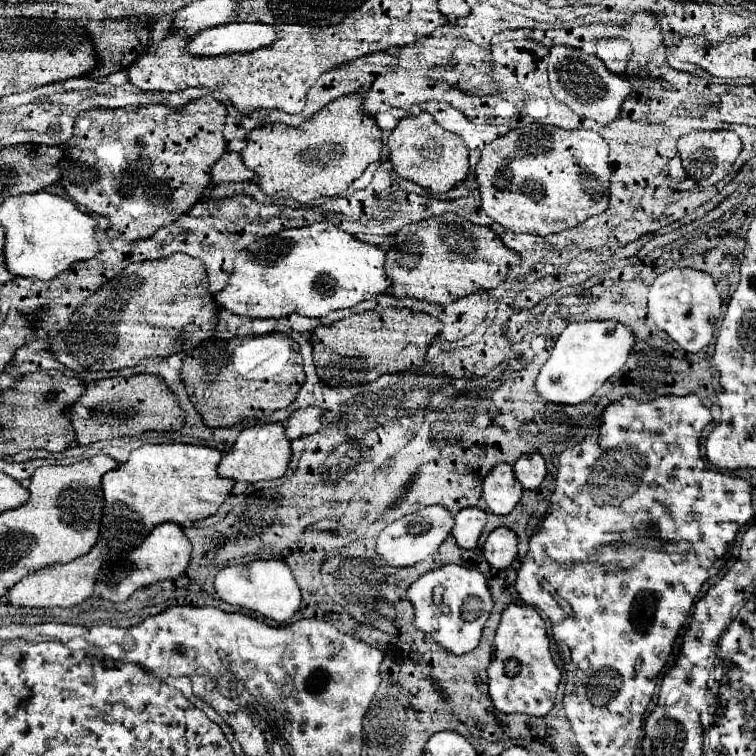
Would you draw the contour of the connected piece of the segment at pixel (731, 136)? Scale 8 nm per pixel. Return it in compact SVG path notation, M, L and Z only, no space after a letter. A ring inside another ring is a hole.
M699 129L699 131L693 131L689 135L681 135L679 141L677 141L677 149L679 149L679 157L683 161L683 167L685 167L687 175L691 179L695 179L697 185L711 187L731 171L731 165L735 163L737 155L743 149L743 143L741 143L739 135L733 133L733 131Z

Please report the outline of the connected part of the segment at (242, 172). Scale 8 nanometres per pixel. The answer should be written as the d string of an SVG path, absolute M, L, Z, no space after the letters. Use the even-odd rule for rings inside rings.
M223 153L223 157L215 163L213 173L211 173L213 185L245 183L245 181L253 181L253 179L255 179L255 173L251 169L243 167L239 153Z

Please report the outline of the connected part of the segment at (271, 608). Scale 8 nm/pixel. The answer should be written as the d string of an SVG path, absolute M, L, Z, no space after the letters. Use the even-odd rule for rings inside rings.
M257 559L247 565L225 567L215 577L215 593L221 601L225 601L233 607L253 611L253 613L273 619L277 623L289 621L301 603L301 591L291 575L289 565L283 561Z

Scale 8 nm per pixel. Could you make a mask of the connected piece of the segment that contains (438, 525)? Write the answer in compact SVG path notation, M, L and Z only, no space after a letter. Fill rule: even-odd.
M431 505L431 507L419 509L419 511L403 517L403 519L397 519L397 521L389 523L377 535L377 555L383 557L393 567L415 565L415 563L427 559L429 555L433 555L439 549L439 545L449 535L451 527L453 527L453 517L443 507Z

